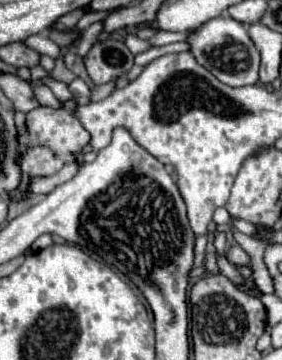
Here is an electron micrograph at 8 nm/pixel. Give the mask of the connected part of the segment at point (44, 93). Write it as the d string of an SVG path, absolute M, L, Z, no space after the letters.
M34 86L34 94L36 94L36 100L42 104L42 106L48 106L48 108L64 108L64 104L52 94L52 90L48 86Z

